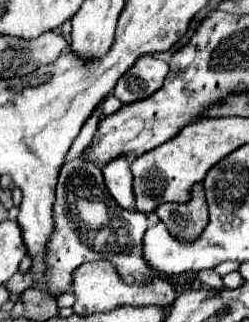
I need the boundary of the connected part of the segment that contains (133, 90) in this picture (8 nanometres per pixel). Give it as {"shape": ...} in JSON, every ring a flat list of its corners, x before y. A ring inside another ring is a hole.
{"shape":[[142,55,142,59,138,59,134,67,130,67,130,71,126,71,126,75,116,83,112,93,122,103,134,103,146,99,148,95,152,95,162,87,166,75,168,75,168,63,154,59,152,55]]}

